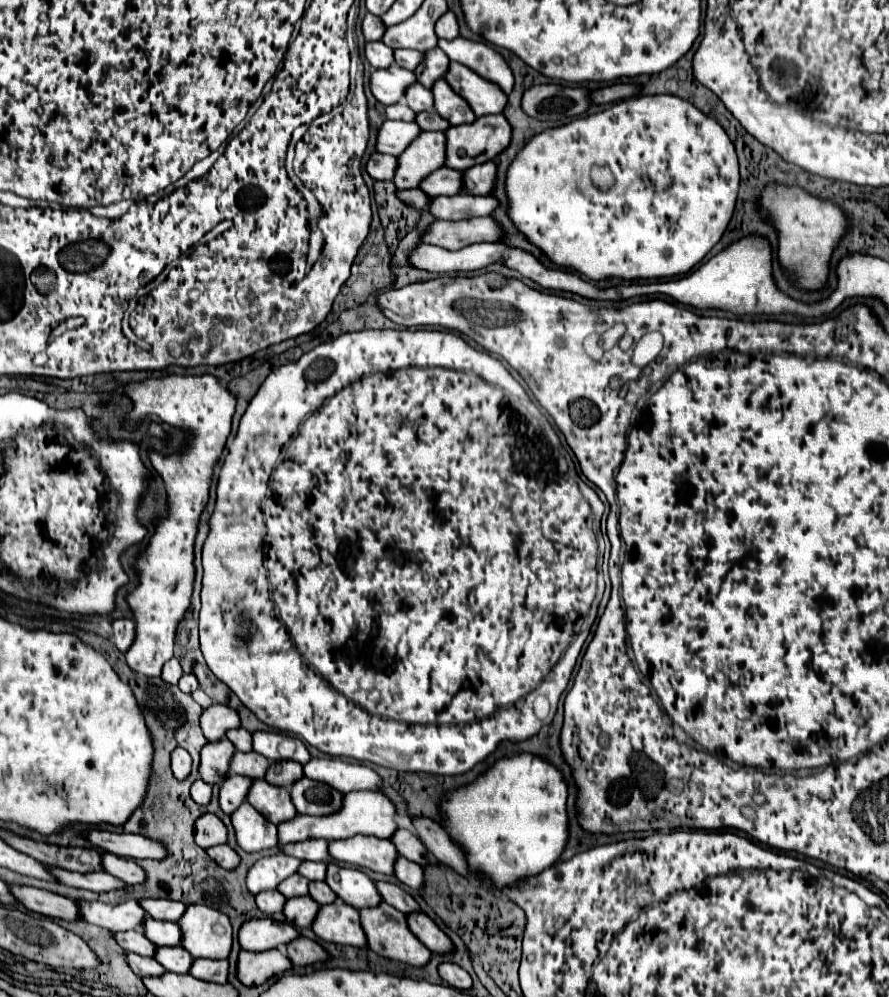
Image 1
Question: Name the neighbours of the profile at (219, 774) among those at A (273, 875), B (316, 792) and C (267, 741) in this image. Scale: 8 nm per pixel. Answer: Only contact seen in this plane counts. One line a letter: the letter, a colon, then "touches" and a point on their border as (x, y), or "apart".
A: apart
B: apart
C: apart

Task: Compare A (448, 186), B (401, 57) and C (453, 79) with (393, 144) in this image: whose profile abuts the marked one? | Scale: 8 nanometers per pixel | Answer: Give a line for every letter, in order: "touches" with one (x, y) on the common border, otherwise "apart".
A: apart
B: apart
C: apart

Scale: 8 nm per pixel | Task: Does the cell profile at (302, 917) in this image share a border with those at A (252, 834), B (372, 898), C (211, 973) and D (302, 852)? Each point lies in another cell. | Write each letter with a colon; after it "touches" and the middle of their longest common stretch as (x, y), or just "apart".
A: apart
B: apart
C: apart
D: apart

